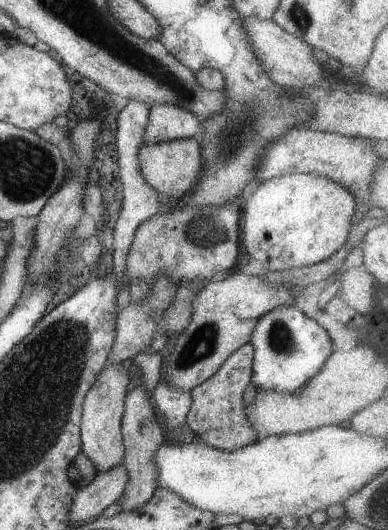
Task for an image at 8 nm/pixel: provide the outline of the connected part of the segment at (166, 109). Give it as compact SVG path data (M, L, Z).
M154 102L149 107L142 142L146 145L148 142L197 137L201 125L199 117L191 111L171 103Z

